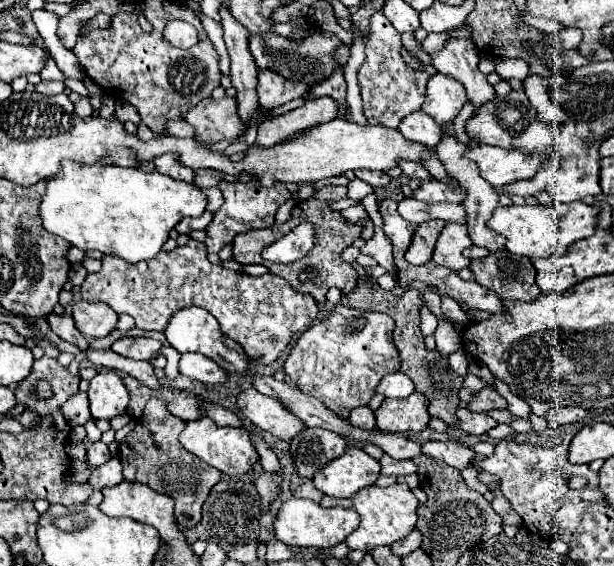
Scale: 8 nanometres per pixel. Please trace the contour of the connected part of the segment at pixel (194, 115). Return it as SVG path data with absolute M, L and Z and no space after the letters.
M231 96L221 100L205 98L185 114L185 122L197 130L195 138L201 138L207 146L221 140L235 140L247 126L261 124L265 118L269 118L269 112L257 110L249 122L243 122L237 112L237 100Z

